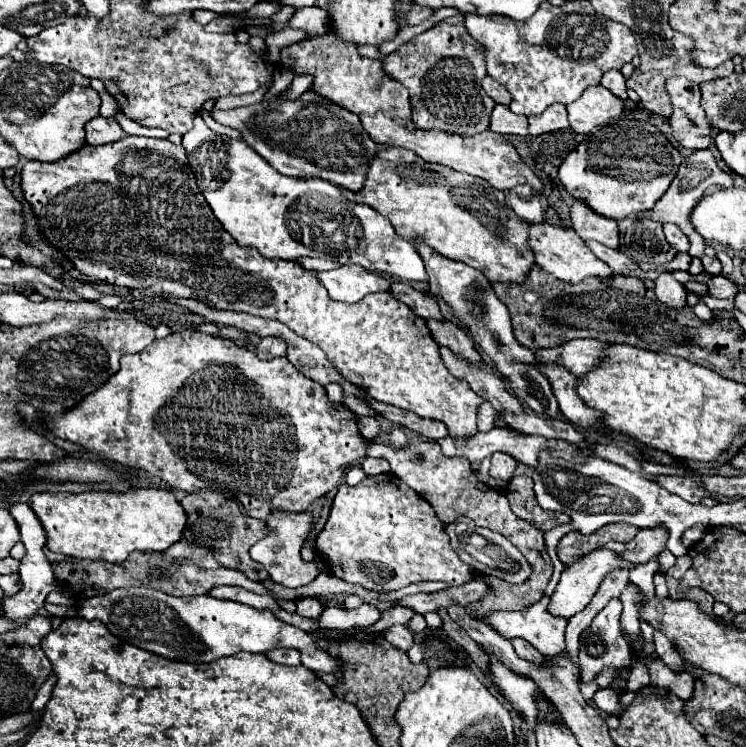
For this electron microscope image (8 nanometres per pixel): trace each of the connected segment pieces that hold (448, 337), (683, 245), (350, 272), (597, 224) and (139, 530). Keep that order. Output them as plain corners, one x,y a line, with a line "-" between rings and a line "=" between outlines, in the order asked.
427,320
427,326
435,338
437,344
447,344
449,350
459,356
461,360
473,364
473,366
479,366
483,360
481,356
477,354
475,350
475,344
473,340
453,322
445,320
445,322
437,322
437,320
=
663,224
663,230
665,230
665,238
667,242
679,250
679,252
689,252
689,238
679,230
679,226
675,224
=
345,264
329,272
315,272
317,280
327,288
329,296
339,302
359,302
369,292
389,292
391,282
377,274
369,272
357,264
=
575,200
571,206
571,228
583,240
597,240
609,248
619,246
619,230
613,218
593,212
583,200
=
131,488
127,492
117,490
87,490
87,492
35,492
27,502
35,516
41,520
47,548
51,552
59,552
71,558
91,558
91,560
105,560
111,564
121,564
129,552
161,552
167,550
171,544
181,540
185,528
185,510
177,502
171,490
159,488

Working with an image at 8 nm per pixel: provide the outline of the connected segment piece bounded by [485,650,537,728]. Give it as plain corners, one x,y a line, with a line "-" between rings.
485,650
485,652
491,656
491,672
495,676
497,690
501,690
501,696
505,698
505,702
509,702
511,708
523,712
525,718
527,718
527,722
535,728
537,706
535,706
533,694
537,690
537,684
533,684
533,680
529,680
527,676
513,674
489,650

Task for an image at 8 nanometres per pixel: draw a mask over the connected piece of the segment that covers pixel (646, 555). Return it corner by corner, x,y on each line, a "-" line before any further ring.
663,526
641,528
637,536
627,544
623,556
631,562
647,562
667,548
667,538
669,538
669,530
665,530

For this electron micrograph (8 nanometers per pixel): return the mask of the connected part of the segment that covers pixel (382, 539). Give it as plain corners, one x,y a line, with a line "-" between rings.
387,474
367,476
357,486
339,484
339,490
333,498
331,514
319,532
317,540
317,554
321,554
327,560
327,570
345,580
347,584
359,584
367,590
375,592
393,592
401,590
413,582
421,580
443,580
449,586
459,586
467,580
471,580
469,564
461,562
455,550
449,544
449,536
443,530
443,522
437,518
433,506
429,500
409,488
403,480

